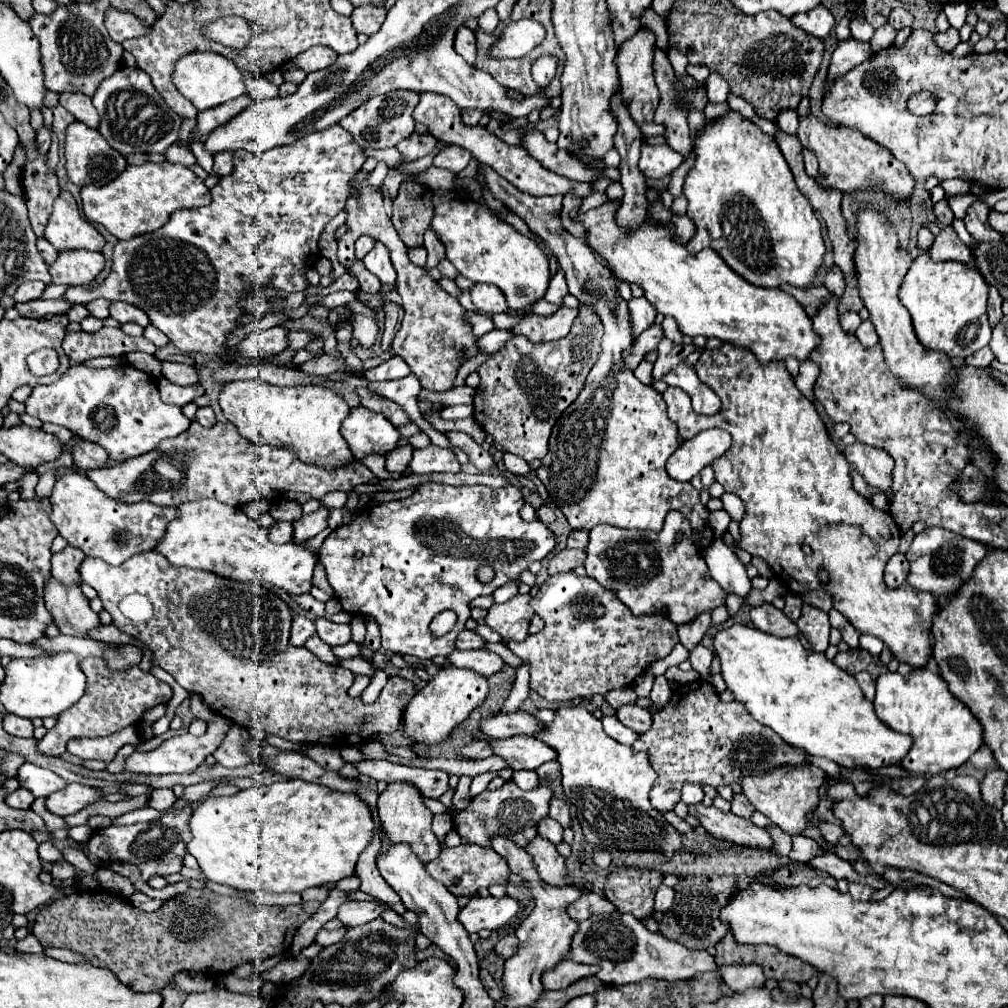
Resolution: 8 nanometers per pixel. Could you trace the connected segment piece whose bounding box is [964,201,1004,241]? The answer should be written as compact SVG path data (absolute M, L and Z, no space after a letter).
M976 201L972 207L968 207L968 213L964 217L968 233L976 241L992 241L992 239L1004 241L1004 235L1000 235L998 231L990 229L990 225L988 225L988 211L990 211L990 207L986 203L980 203L980 201Z

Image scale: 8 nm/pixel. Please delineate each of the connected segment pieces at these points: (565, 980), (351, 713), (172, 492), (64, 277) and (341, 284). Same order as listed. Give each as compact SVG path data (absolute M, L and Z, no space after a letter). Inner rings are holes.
M566 957L556 969L552 969L550 973L546 971L542 975L542 983L544 983L544 989L564 989L570 983L584 979L584 977L594 977L596 973L598 973L596 965L574 963L570 957Z
M156 551L132 555L120 567L112 567L102 559L86 557L80 565L82 583L94 587L112 615L112 623L146 643L154 653L154 663L168 671L178 685L188 693L198 693L210 707L238 723L240 727L258 727L292 743L312 743L326 747L350 747L372 739L374 735L390 735L400 729L402 713L408 701L416 695L416 685L404 677L390 677L376 703L368 705L360 697L350 697L348 687L354 673L322 665L306 647L298 649L288 643L286 617L292 617L290 607L274 593L260 585L222 579L214 573L198 569L174 569L166 557Z
M192 421L190 429L184 431L182 435L174 439L162 441L162 445L146 453L142 457L128 459L124 463L112 465L112 467L102 467L102 469L92 469L86 473L86 477L110 499L122 501L122 503L140 503L140 501L150 501L154 505L164 505L164 507L176 507L184 501L196 501L204 497L214 497L226 505L240 507L246 505L254 499L266 497L270 501L280 501L280 499L292 499L298 503L306 503L308 499L322 499L322 495L330 491L352 491L360 483L372 483L372 485L382 485L386 491L400 491L400 489L410 489L416 485L422 485L426 481L438 481L446 485L490 485L490 487L502 487L508 481L504 477L496 475L466 475L466 473L432 473L432 475L408 475L402 479L378 479L364 463L352 461L350 465L334 471L318 469L316 465L302 463L294 453L270 445L254 445L240 437L236 427L232 423L216 423L214 427L202 427L196 421ZM160 457L168 457L170 461L176 459L184 465L184 477L180 481L170 481L162 477L156 469L154 463Z
M66 249L58 253L58 259L49 266L54 283L84 285L96 279L104 269L104 255L88 249Z
M344 273L336 283L332 283L330 287L324 287L324 289L318 289L320 293L330 293L330 291L340 291L340 289L348 289L348 291L352 291L352 293L356 293L358 289L360 289L360 285L358 285L358 279L356 277L352 277L352 273Z

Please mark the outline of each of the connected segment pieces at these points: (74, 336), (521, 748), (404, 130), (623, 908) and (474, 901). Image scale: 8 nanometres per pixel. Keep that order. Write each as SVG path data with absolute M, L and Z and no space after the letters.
M102 327L96 333L86 333L86 331L66 333L62 349L66 351L66 355L72 361L82 363L86 359L106 357L106 355L122 357L132 351L144 351L144 353L154 355L156 345L144 337L130 337L130 335L122 333L120 329Z
M476 733L478 739L486 739L494 745L494 753L504 757L512 769L538 769L542 763L556 761L554 749L536 737L516 735L510 739L492 739L484 733Z
M390 91L382 97L372 97L364 105L360 105L354 113L350 113L340 125L354 137L354 141L364 149L388 149L396 147L400 141L414 133L412 111L418 103L418 93L414 91Z
M618 869L608 875L604 893L620 913L632 913L644 921L654 915L654 895L662 885L658 871L646 869Z
M472 897L458 913L458 921L468 933L482 929L498 929L518 913L518 903L512 897Z

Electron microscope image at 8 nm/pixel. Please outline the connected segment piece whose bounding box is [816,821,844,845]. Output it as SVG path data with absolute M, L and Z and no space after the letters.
M822 821L822 825L816 825L818 827L818 831L820 831L820 835L828 841L828 843L838 843L838 839L844 835L844 829L840 827L840 825L834 825L834 823L826 823L826 821Z

